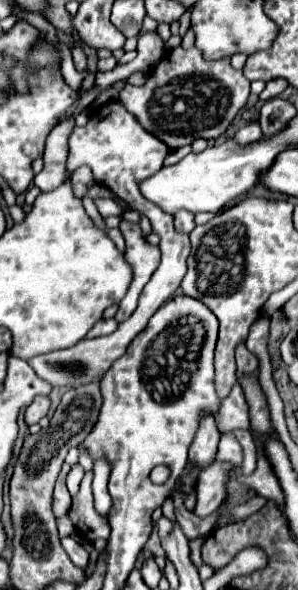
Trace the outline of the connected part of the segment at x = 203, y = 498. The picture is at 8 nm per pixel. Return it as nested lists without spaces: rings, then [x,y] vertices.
[[[213,462],[207,466],[207,470],[199,472],[199,478],[195,482],[195,496],[197,504],[193,512],[199,518],[205,518],[213,514],[227,498],[227,472],[235,466],[229,462]]]

